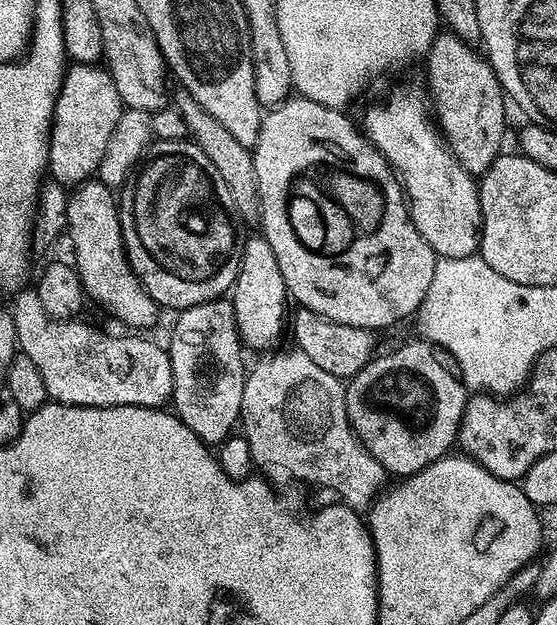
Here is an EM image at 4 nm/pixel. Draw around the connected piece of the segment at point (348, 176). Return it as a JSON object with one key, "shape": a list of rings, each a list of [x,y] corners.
{"shape":[[[292,94],[285,102],[281,102],[264,115],[253,149],[259,191],[259,220],[261,225],[263,224],[261,235],[269,242],[269,246],[273,246],[273,258],[277,258],[277,266],[281,266],[281,278],[285,278],[287,295],[294,303],[296,300],[299,308],[308,308],[321,318],[329,318],[345,326],[380,330],[379,328],[387,328],[422,309],[425,294],[429,294],[429,286],[433,286],[433,270],[437,257],[429,242],[421,238],[417,226],[411,220],[409,201],[403,195],[403,188],[395,176],[395,171],[391,169],[390,162],[374,148],[356,123],[354,126],[347,114],[338,108],[321,106],[319,102]]]}

